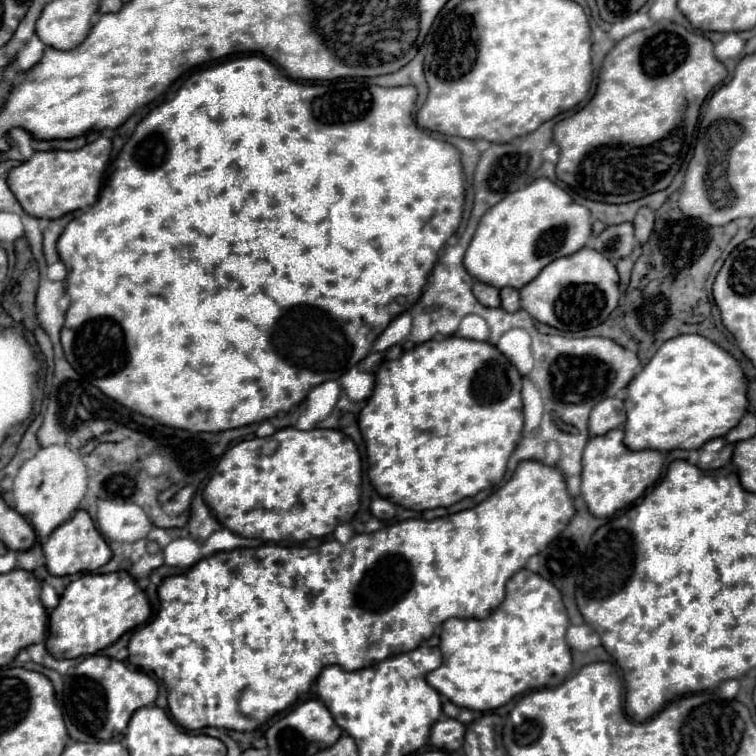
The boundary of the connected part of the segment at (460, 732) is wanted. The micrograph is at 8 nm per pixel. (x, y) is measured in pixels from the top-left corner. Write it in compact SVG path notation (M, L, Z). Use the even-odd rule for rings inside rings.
M441 717L431 729L431 743L443 751L457 751L463 745L465 725L451 717Z

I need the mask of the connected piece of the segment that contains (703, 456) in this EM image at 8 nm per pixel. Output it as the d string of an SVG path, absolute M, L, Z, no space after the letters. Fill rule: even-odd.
M723 437L707 441L699 449L699 467L701 469L719 469L729 463L733 453L733 445L727 443Z

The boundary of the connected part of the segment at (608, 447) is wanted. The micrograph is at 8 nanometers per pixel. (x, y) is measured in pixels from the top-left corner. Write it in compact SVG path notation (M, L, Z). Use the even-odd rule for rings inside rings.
M613 429L601 437L591 437L583 451L581 495L593 517L611 517L617 511L637 501L649 485L653 487L663 469L663 453L659 451L629 451L623 445L623 431Z

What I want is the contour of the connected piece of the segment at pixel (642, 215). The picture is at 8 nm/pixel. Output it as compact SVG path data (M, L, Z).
M643 207L637 211L633 225L635 225L635 239L639 243L645 243L649 239L651 231L653 231L653 223L655 223L655 211L653 209Z

